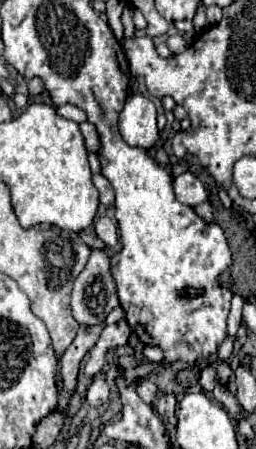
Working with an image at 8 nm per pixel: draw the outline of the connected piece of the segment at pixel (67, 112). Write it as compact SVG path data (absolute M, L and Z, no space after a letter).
M67 104L67 106L59 106L59 108L57 108L57 114L65 116L65 118L69 118L69 120L73 120L73 122L79 122L79 124L87 120L87 114L85 114L81 108L71 106L71 104Z

